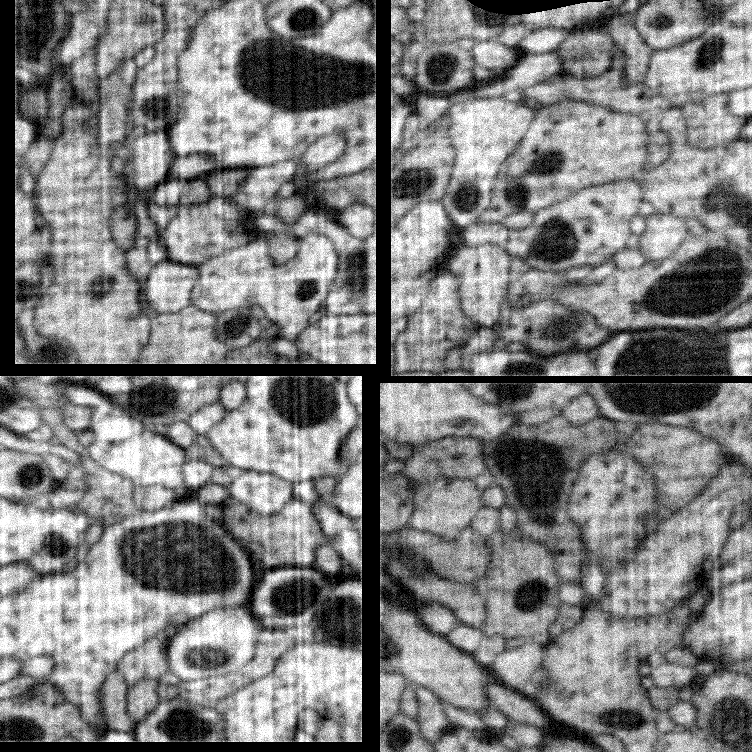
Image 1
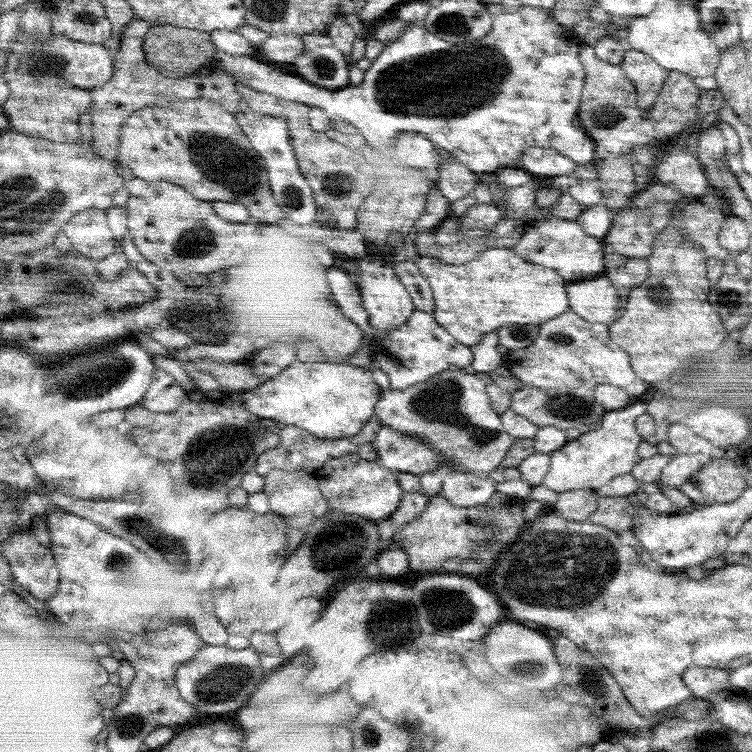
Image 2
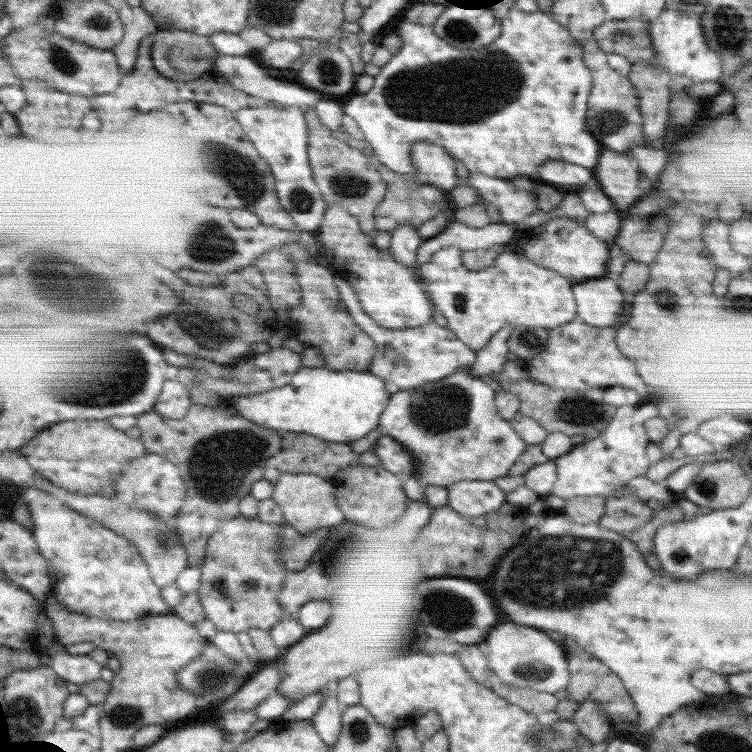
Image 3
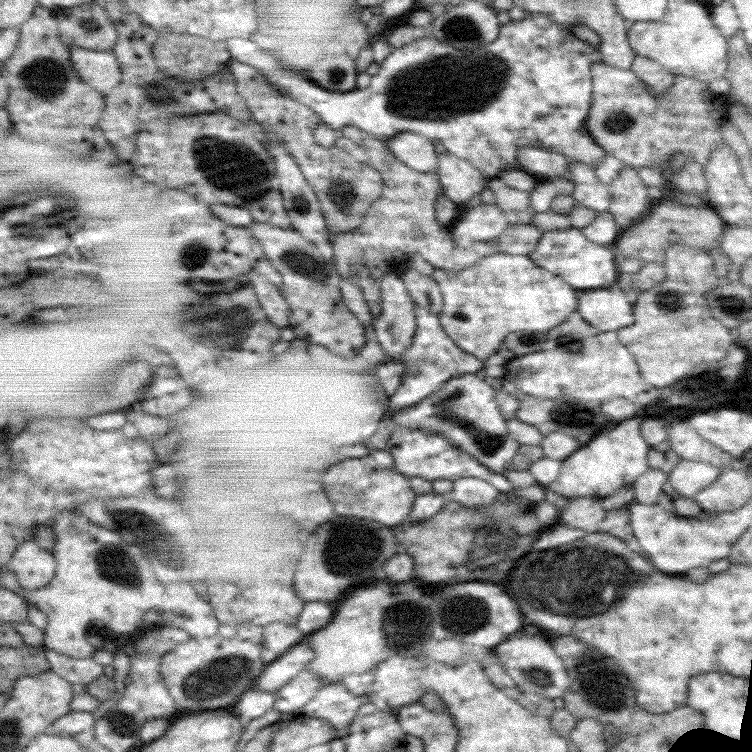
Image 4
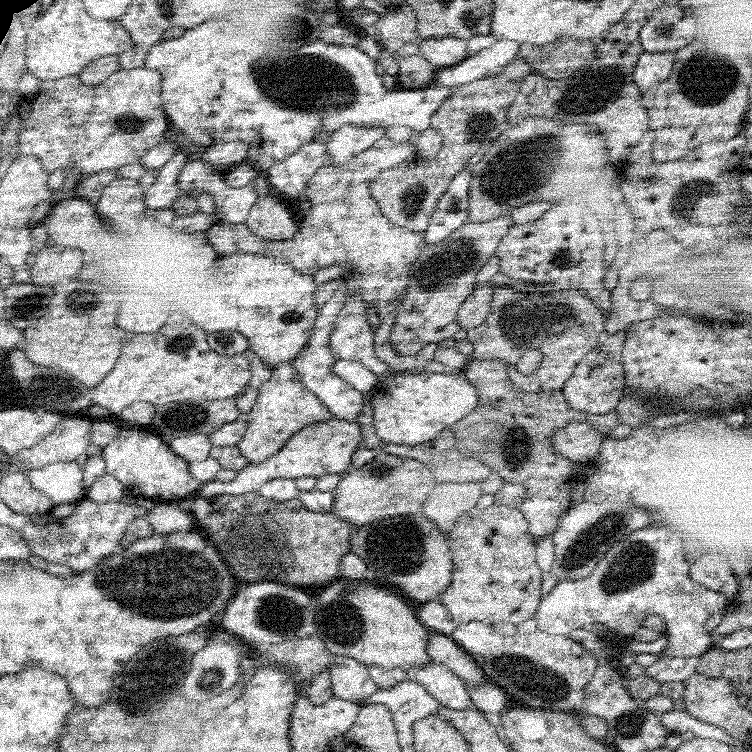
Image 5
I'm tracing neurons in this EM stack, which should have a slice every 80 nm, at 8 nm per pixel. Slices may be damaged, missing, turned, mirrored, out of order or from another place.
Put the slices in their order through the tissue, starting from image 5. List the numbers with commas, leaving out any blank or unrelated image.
5, 4, 2, 3, 1

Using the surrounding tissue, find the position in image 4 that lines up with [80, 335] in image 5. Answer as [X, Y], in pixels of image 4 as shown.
[671, 335]

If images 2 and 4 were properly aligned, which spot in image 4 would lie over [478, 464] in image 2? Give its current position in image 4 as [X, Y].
[486, 470]

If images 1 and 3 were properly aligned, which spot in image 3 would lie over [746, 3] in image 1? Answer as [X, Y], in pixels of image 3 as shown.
[19, 3]

